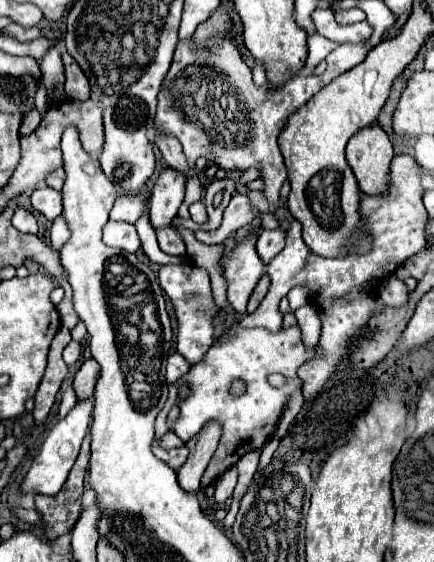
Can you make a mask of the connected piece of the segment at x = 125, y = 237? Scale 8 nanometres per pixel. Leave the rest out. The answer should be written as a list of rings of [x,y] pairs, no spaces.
[[[108,222],[104,226],[104,242],[108,246],[120,248],[124,252],[136,252],[140,248],[140,240],[134,224],[128,222]]]

